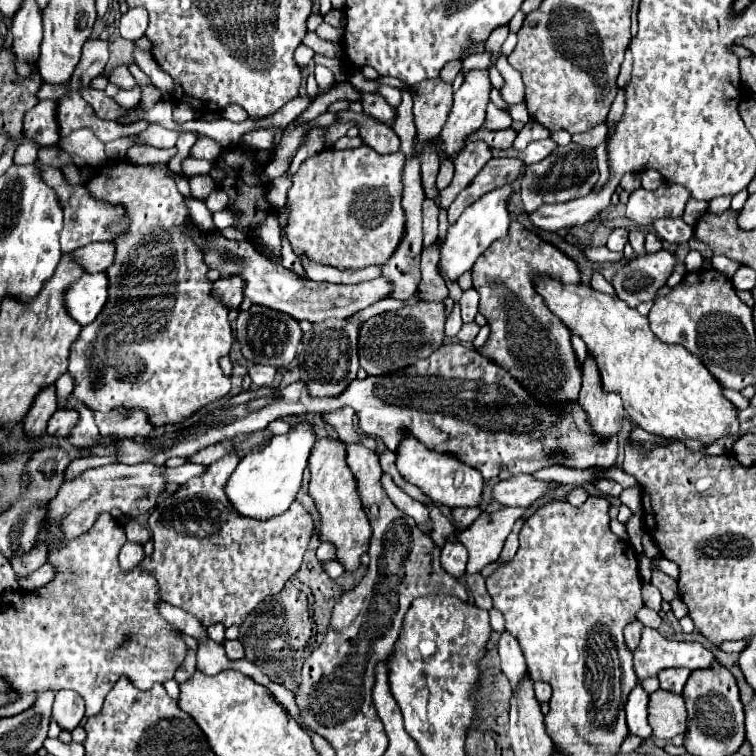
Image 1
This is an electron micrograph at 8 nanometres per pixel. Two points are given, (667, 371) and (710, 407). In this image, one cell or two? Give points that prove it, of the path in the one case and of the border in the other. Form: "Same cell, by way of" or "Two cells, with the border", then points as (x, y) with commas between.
Same cell, by way of (685, 392)

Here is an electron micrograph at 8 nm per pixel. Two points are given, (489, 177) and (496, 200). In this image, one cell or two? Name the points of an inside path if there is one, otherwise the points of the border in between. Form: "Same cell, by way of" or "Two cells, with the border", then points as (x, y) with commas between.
Two cells, with the border (460, 216), (479, 197), (486, 195), (489, 191), (497, 190), (505, 185), (505, 183), (512, 182)

